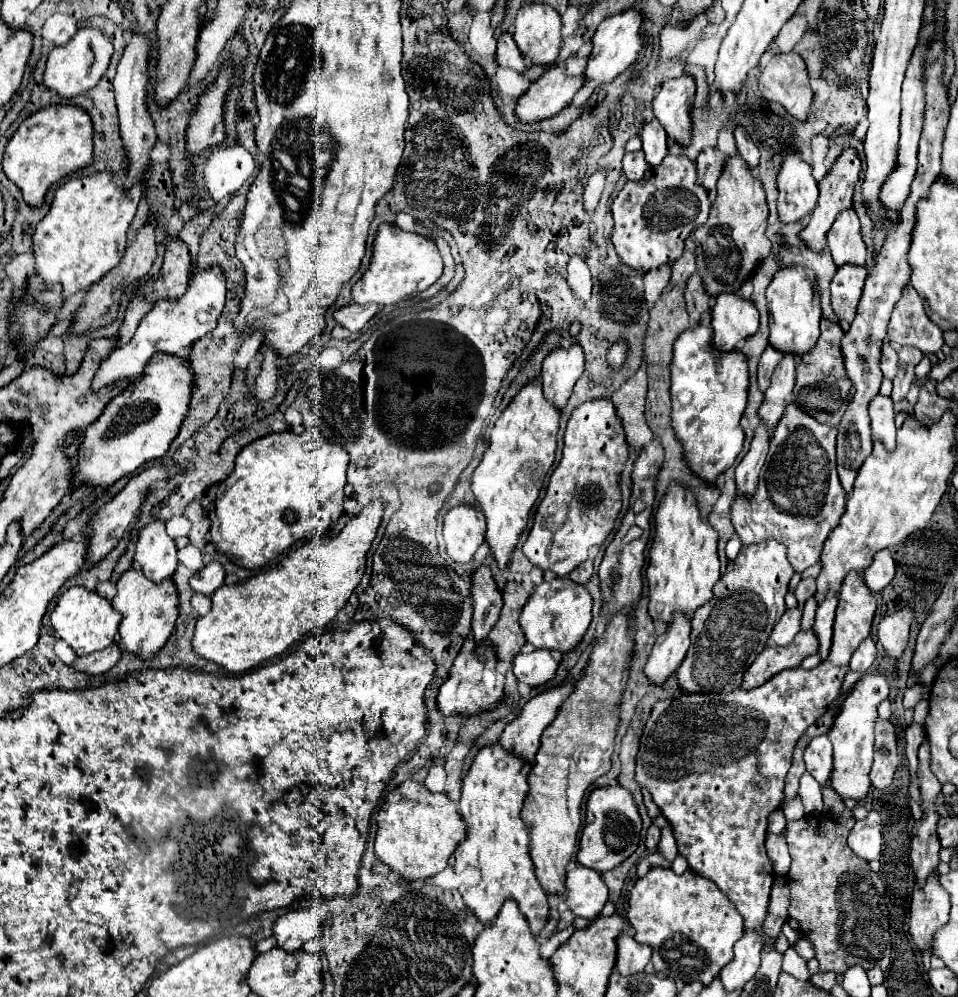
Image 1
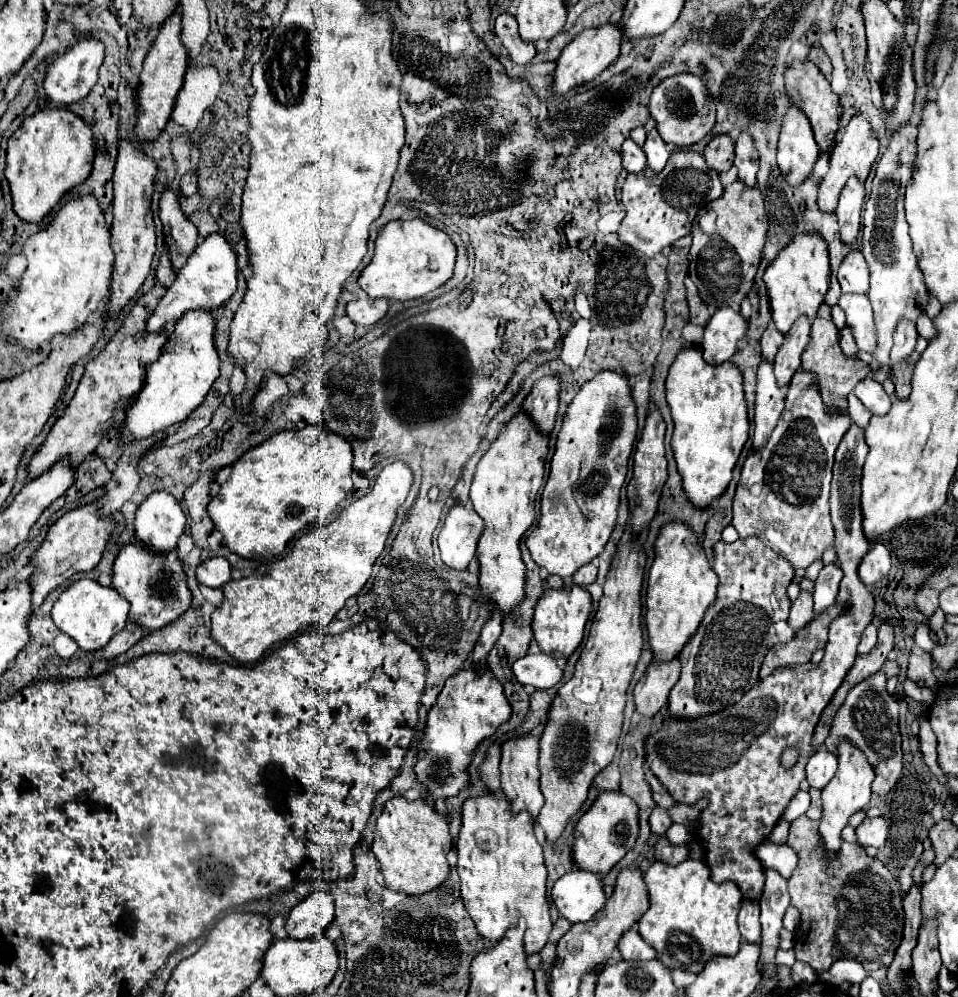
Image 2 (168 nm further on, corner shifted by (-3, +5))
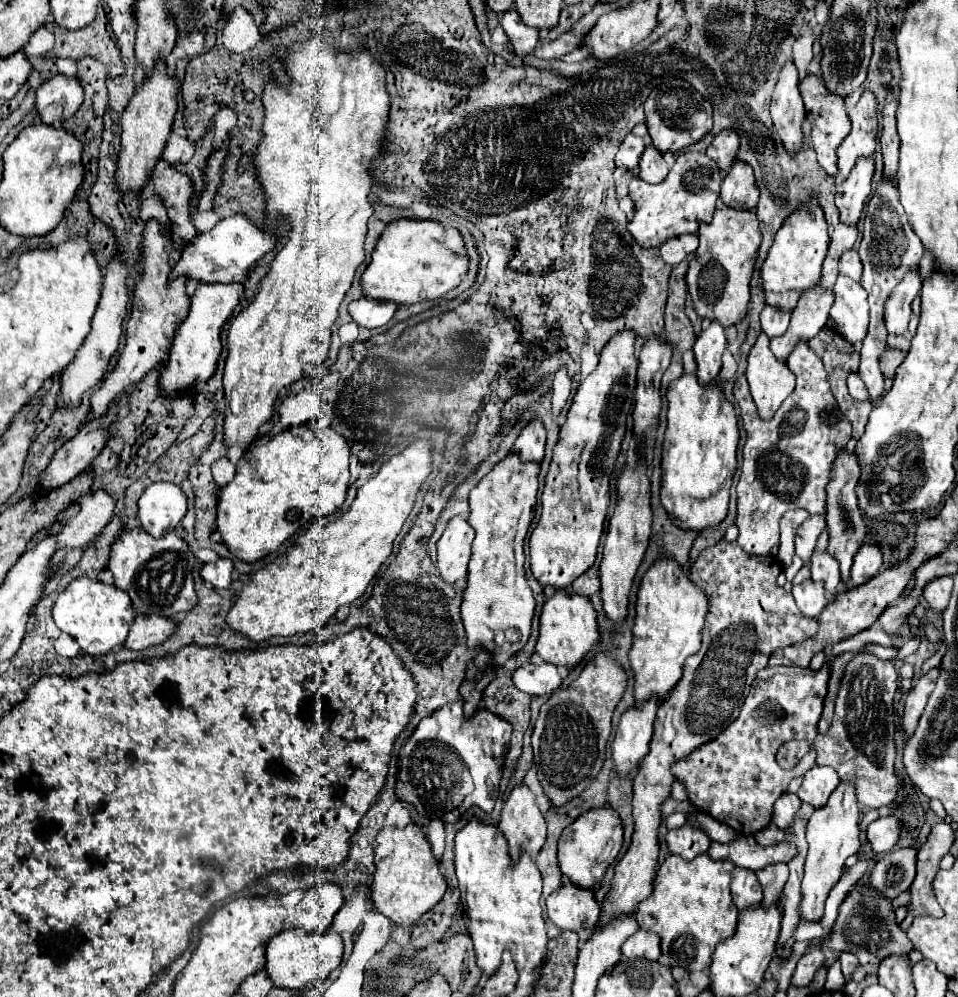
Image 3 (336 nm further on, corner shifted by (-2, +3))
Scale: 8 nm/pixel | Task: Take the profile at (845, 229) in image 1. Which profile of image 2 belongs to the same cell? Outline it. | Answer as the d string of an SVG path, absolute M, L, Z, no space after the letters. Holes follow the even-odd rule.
M849 178L835 208L839 226L841 226L841 240L845 244L855 244L859 222L861 222L861 208L865 202L865 186L857 178Z

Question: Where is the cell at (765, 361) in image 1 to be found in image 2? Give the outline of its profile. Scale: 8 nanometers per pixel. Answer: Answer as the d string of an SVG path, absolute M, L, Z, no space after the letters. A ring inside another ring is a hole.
M769 322L767 330L765 330L763 336L761 336L761 350L763 350L763 356L765 356L765 358L773 358L773 356L777 354L779 346L783 344L783 338L785 338L785 336L775 328L775 324Z

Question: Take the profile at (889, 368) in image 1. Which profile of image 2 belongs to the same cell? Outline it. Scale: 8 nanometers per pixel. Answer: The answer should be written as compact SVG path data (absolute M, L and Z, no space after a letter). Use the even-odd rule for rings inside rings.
M841 294L837 306L845 312L857 348L871 352L875 346L875 322L871 318L871 302L865 294Z

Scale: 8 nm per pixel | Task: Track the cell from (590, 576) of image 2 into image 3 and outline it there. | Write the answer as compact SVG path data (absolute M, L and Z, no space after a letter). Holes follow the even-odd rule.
M590 568L580 578L576 578L574 584L572 584L572 590L576 594L580 594L580 596L592 596L592 594L596 594L600 590L600 580L598 580L596 570Z

